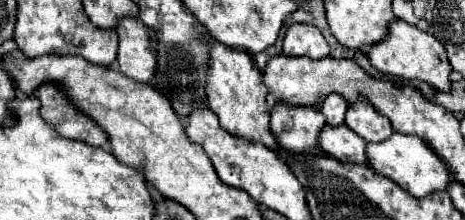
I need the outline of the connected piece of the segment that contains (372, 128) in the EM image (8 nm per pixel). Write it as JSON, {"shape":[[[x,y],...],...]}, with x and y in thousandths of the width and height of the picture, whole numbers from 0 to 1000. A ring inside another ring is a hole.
{"shape":[[[791,455],[753,473],[744,509],[744,573],[757,582],[787,645],[822,645],[847,600],[839,545],[817,527]]]}

